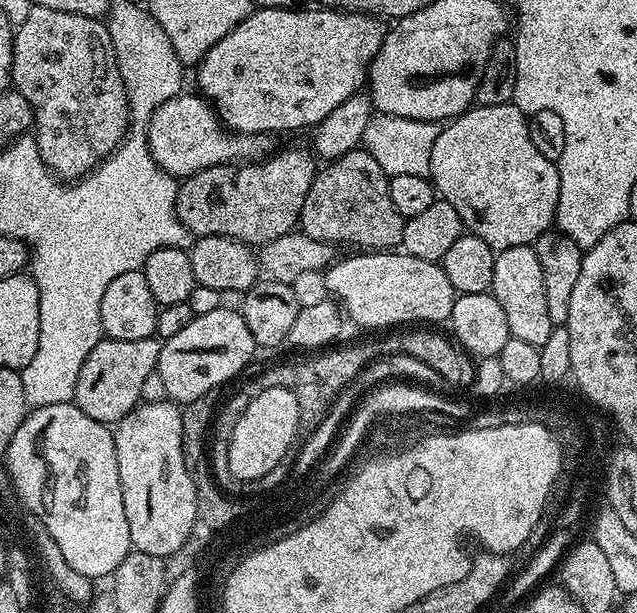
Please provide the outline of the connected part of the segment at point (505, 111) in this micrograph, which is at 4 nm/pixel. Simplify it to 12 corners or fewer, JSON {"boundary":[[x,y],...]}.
{"boundary":[[516,104],[444,123],[429,179],[496,252],[552,231],[559,166]]}

